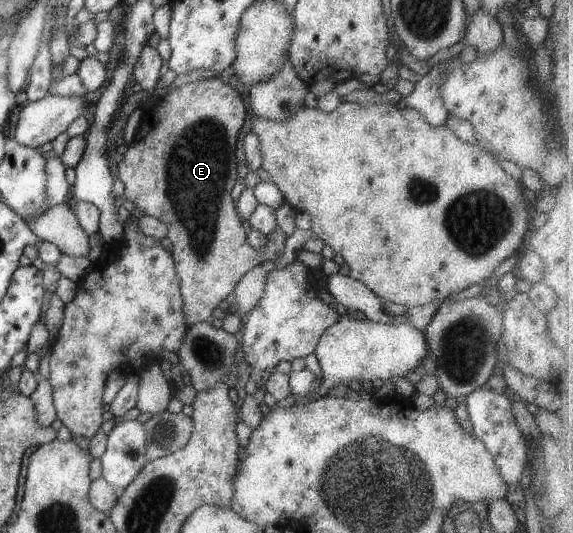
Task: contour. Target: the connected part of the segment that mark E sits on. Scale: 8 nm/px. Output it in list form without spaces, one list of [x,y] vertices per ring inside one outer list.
[[[207,75],[202,79],[195,80],[189,84],[181,84],[179,86],[169,85],[166,89],[158,91],[159,97],[155,100],[155,104],[151,108],[141,107],[141,120],[139,122],[138,130],[133,136],[133,141],[129,144],[127,152],[123,154],[123,158],[117,164],[117,172],[115,178],[119,179],[123,184],[123,197],[129,202],[133,202],[134,208],[139,208],[145,215],[155,218],[159,223],[165,226],[165,238],[171,243],[171,260],[175,270],[175,276],[179,280],[179,294],[181,296],[181,312],[183,312],[186,326],[195,324],[195,322],[210,321],[211,313],[217,305],[226,298],[228,294],[233,291],[237,280],[254,268],[256,265],[261,265],[264,261],[272,261],[276,253],[281,253],[284,247],[286,235],[283,234],[281,228],[275,228],[273,233],[270,233],[266,240],[265,246],[261,250],[252,248],[245,238],[244,229],[241,227],[242,220],[237,215],[237,208],[230,196],[230,191],[233,188],[236,179],[236,142],[237,135],[243,126],[245,117],[248,113],[246,102],[241,99],[237,90],[227,86],[226,82],[221,82],[218,77]]]

